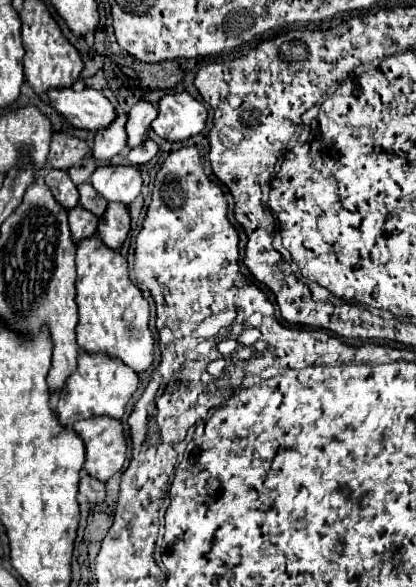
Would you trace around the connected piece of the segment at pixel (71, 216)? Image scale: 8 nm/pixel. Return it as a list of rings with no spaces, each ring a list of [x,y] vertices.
[[[74,207],[72,211],[68,211],[68,223],[70,223],[70,231],[72,231],[72,241],[78,245],[82,239],[90,237],[96,233],[98,221],[90,211],[86,211],[84,207]]]

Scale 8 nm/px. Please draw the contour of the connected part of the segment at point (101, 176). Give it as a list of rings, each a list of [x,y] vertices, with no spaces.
[[[132,165],[100,167],[94,171],[90,183],[106,201],[120,201],[126,207],[136,201],[142,191],[140,171]]]

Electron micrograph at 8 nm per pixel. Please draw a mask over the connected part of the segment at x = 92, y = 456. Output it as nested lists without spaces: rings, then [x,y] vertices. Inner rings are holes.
[[[96,417],[74,423],[72,429],[86,445],[84,471],[90,477],[106,483],[122,469],[126,461],[126,439],[120,421]]]

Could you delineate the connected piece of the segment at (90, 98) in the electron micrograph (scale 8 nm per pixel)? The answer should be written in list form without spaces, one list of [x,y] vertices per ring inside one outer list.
[[[72,87],[50,91],[50,101],[52,107],[78,129],[102,131],[116,119],[112,103],[92,87],[84,91],[74,91]]]

